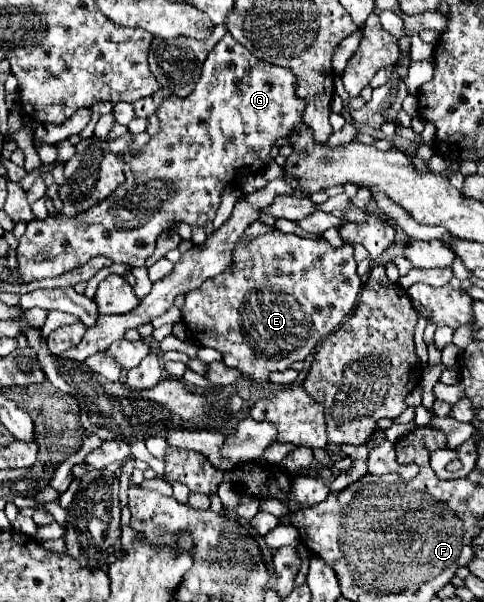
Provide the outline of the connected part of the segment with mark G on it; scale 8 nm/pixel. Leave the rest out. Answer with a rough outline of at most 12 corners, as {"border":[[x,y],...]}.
{"border":[[226,35],[124,183],[28,223],[18,279],[142,267],[302,121],[290,69]]}

